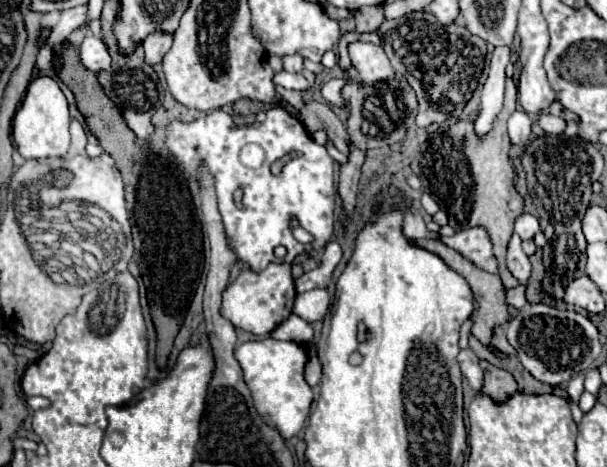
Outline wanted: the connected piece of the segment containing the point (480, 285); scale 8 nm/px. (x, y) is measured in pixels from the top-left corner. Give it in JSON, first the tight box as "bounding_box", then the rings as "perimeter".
{"bounding_box":[412,239,508,345],"perimeter":[[[412,239],[412,243],[418,245],[418,247],[424,247],[426,251],[432,251],[434,255],[438,255],[448,267],[452,267],[456,273],[460,273],[460,275],[468,281],[468,285],[472,287],[474,299],[478,301],[478,309],[470,315],[470,319],[472,319],[472,335],[478,337],[484,345],[488,345],[490,339],[492,339],[492,329],[494,329],[496,325],[504,325],[504,323],[508,321],[506,291],[504,291],[504,287],[502,287],[500,277],[498,277],[498,275],[492,275],[492,273],[488,273],[488,271],[480,271],[480,267],[476,267],[474,263],[468,263],[468,259],[464,259],[458,251],[452,251],[448,245],[440,243],[438,239],[418,239],[418,241]]]}

